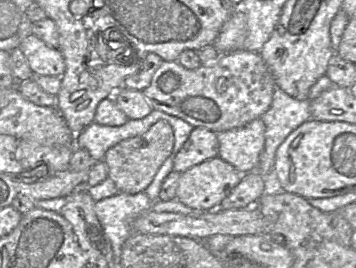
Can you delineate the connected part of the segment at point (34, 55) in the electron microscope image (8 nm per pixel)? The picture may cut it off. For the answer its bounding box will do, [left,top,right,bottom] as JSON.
[19,34,66,77]

